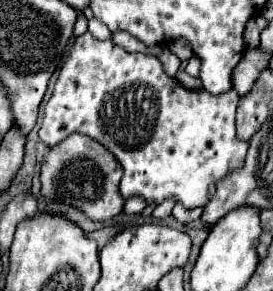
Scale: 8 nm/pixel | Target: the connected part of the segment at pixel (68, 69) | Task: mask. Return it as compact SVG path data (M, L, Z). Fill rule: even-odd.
M85 33L85 35L81 35L81 37L75 39L75 45L71 49L71 55L69 55L69 59L65 61L65 65L63 65L63 69L59 73L59 79L55 83L53 95L51 95L47 107L45 107L43 125L39 129L39 139L47 147L55 147L59 141L67 139L75 131L85 133L85 135L93 137L95 141L99 141L101 145L105 145L117 157L117 161L121 163L125 175L121 179L121 187L119 189L121 189L121 195L125 199L129 199L131 195L141 195L141 197L147 199L147 203L161 203L167 197L175 197L185 207L203 207L209 201L209 187L213 187L219 179L223 179L223 175L227 175L229 171L233 171L235 167L239 167L239 163L243 163L245 153L247 153L247 147L249 147L247 141L241 141L235 135L235 109L237 109L237 103L239 103L239 95L233 89L227 91L227 93L221 93L221 95L211 95L211 93L207 93L203 89L189 91L189 89L181 87L179 81L175 81L173 77L167 77L163 73L163 67L161 67L161 63L159 63L157 57L151 57L151 55L145 55L145 53L127 53L123 47L115 45L113 41L99 41L91 33Z

